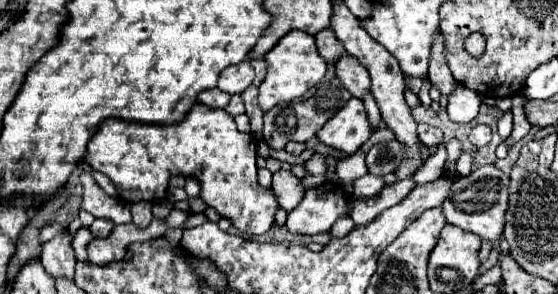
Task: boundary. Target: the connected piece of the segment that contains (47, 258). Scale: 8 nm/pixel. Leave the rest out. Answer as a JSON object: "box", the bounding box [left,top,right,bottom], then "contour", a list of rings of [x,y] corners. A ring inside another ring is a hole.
{"box":[40,230,76,278],"contour":[[[64,230],[58,236],[54,236],[52,240],[44,242],[40,260],[46,268],[46,272],[52,274],[54,278],[58,278],[58,276],[72,278],[74,264],[76,264],[76,254],[72,248],[72,232]]]}

